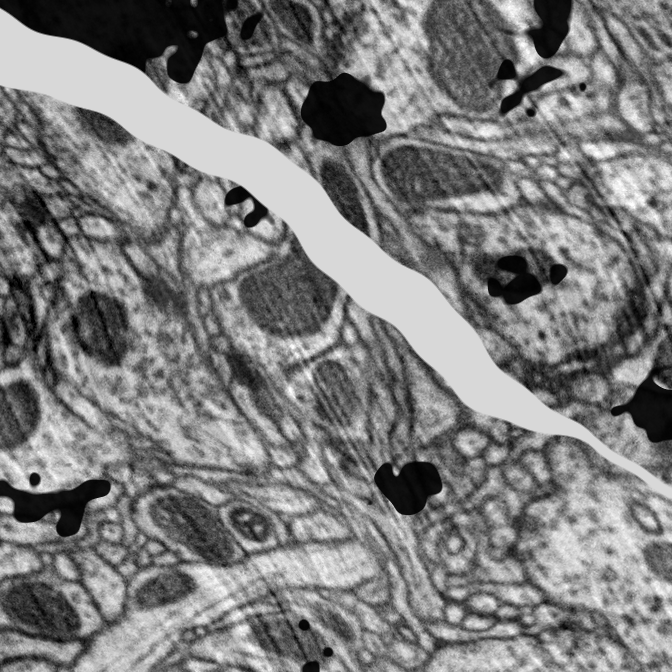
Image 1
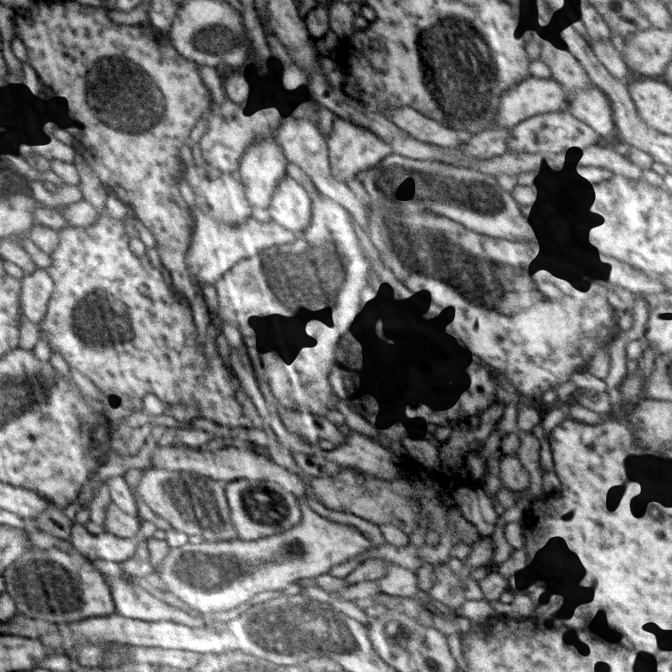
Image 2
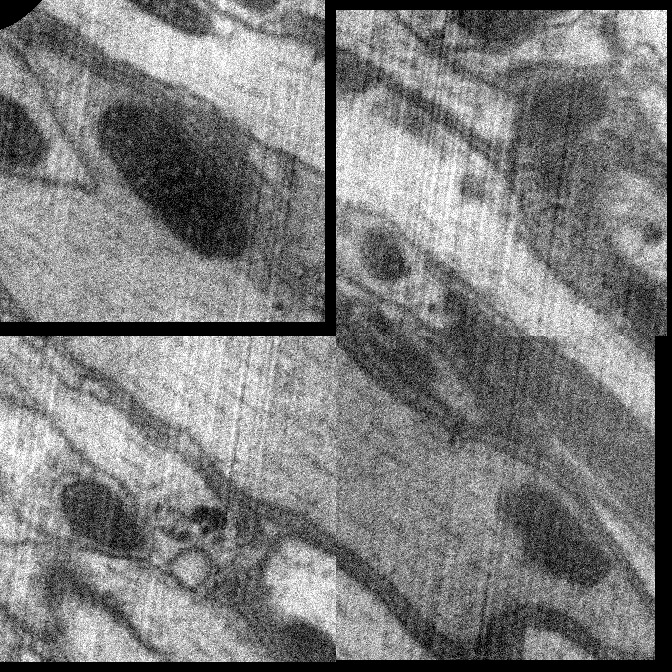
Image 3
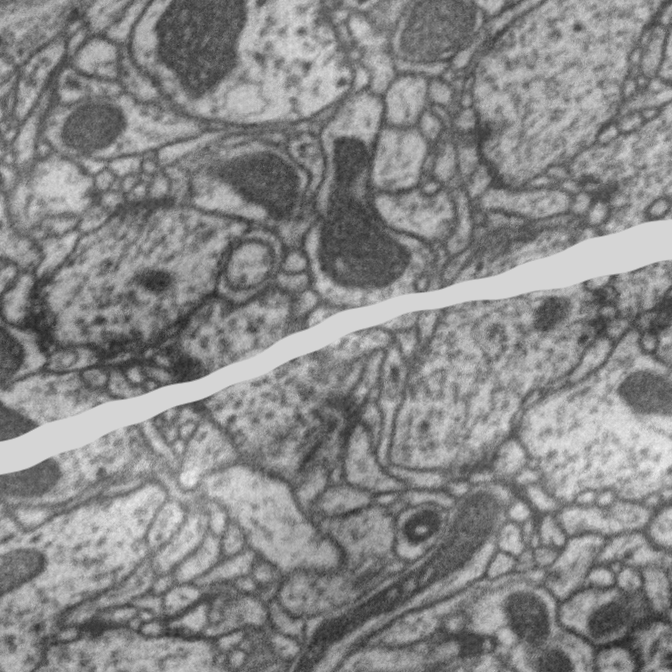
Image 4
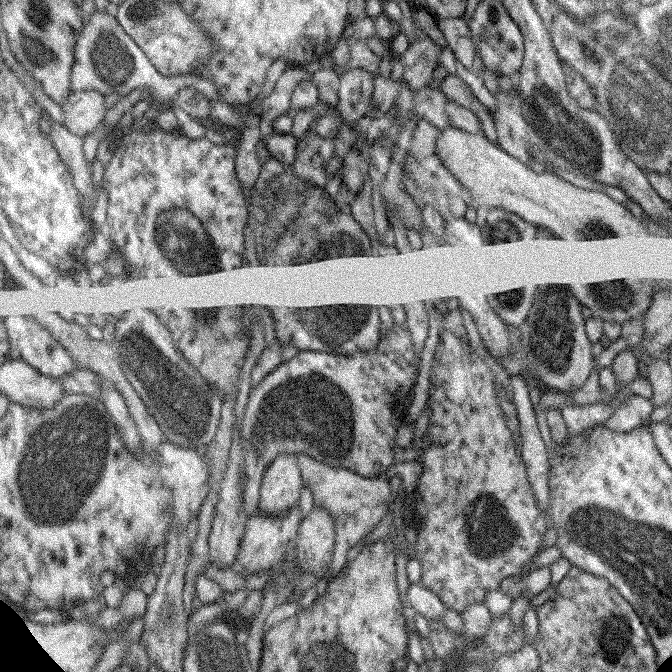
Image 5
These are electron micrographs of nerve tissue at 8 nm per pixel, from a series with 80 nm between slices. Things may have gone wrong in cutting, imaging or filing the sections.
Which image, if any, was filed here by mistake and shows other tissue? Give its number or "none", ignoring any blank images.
3

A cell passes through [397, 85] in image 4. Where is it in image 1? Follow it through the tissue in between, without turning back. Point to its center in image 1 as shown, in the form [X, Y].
[277, 122]

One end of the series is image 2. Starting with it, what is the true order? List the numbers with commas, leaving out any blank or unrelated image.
2, 5, 1, 4

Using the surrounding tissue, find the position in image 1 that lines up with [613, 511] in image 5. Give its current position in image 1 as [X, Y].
[9, 445]

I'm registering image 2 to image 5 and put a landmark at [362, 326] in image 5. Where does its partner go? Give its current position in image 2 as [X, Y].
[339, 375]

